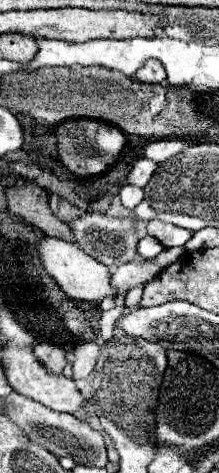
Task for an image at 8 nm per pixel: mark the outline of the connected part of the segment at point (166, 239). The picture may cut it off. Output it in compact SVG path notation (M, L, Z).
M149 221L147 233L151 237L155 237L157 241L161 241L163 247L183 247L187 243L187 239L193 235L187 229L181 229L181 227L169 225L169 223L161 223L161 221Z

